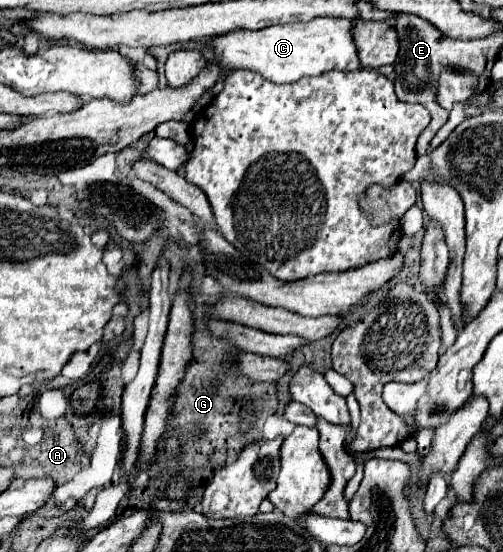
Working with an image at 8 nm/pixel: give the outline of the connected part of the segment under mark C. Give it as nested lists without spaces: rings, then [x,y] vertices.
[[[318,17],[308,23],[286,23],[286,25],[272,25],[260,31],[236,31],[232,35],[218,35],[218,39],[208,39],[204,47],[216,55],[222,69],[250,69],[272,83],[294,83],[302,79],[304,75],[320,75],[320,73],[332,71],[334,67],[338,71],[360,69],[360,61],[358,61],[356,47],[352,41],[352,27],[354,23],[346,19]]]

